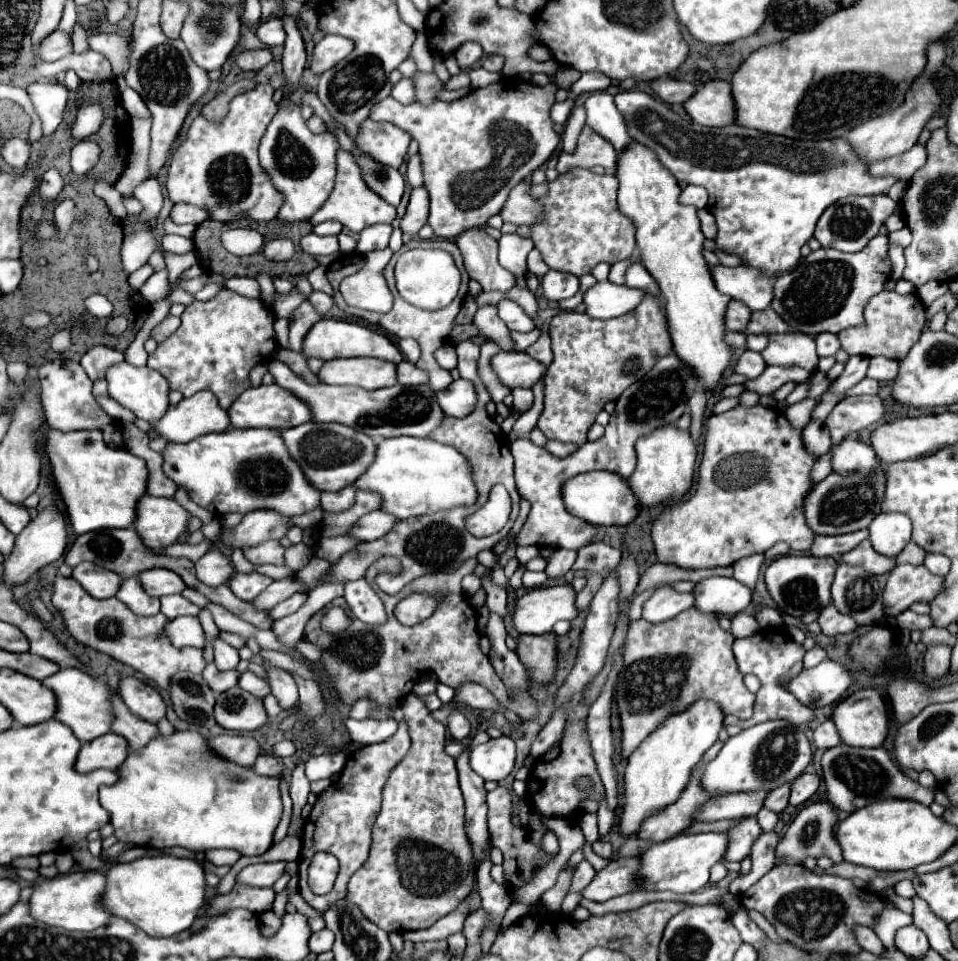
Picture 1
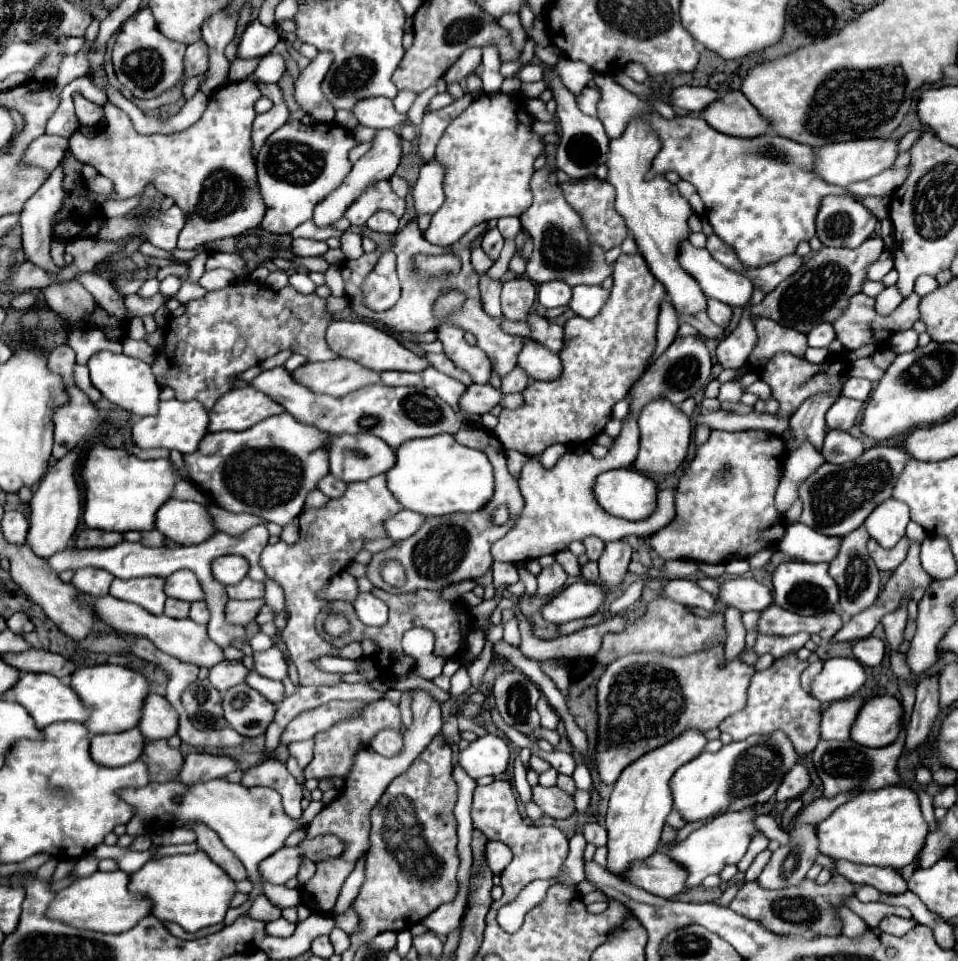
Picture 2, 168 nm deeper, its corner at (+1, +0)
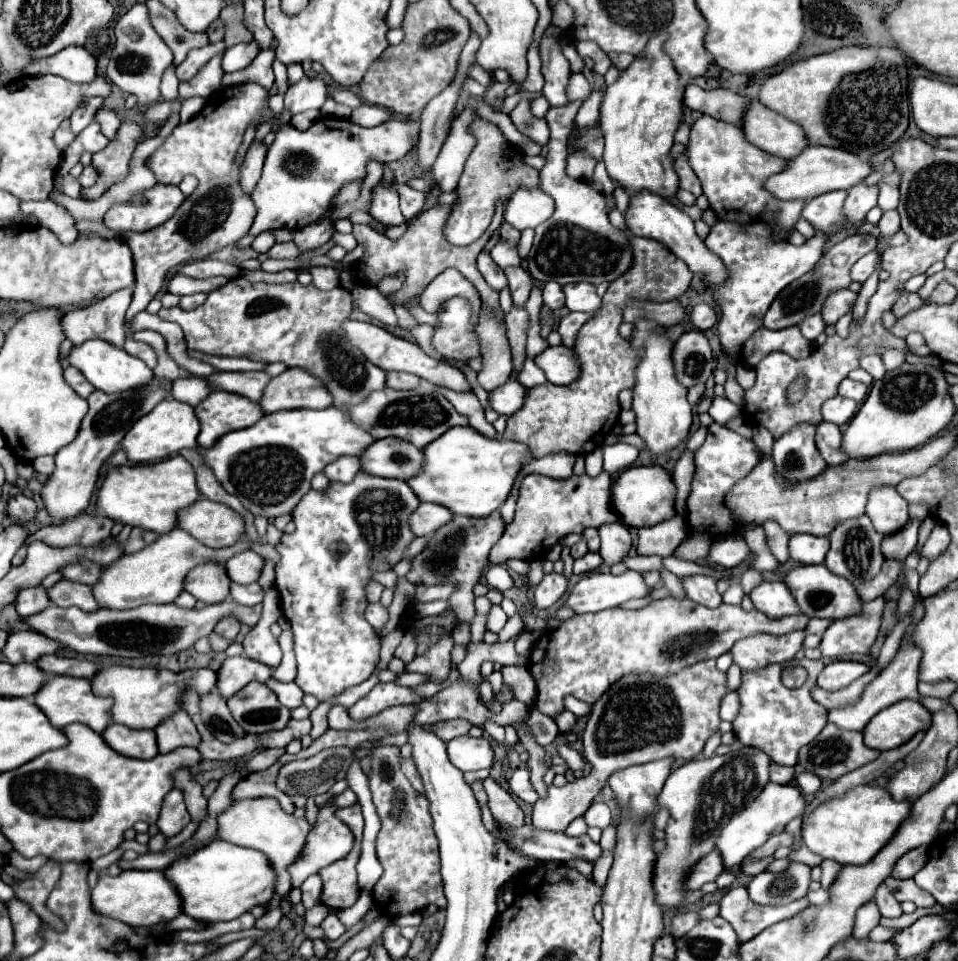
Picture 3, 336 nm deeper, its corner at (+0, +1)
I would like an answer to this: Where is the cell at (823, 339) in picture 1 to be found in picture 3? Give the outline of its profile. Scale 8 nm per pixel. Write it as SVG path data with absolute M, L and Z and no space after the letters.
M809 316L809 320L803 320L803 324L801 324L799 328L801 328L801 332L803 332L803 336L805 336L807 340L815 342L817 336L825 332L825 326L827 326L827 324L821 320L821 316Z

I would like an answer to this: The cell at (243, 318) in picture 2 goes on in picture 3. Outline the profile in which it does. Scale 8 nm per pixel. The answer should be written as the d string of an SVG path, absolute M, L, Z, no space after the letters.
M237 276L225 286L209 292L207 300L195 310L185 312L181 308L161 308L159 318L183 328L189 350L207 356L243 356L265 364L283 362L291 368L305 368L321 378L321 382L333 392L333 406L339 406L359 404L369 392L385 388L385 372L365 360L365 356L357 352L341 332L341 324L349 318L349 312L351 294L341 286L323 292L313 284L255 284Z

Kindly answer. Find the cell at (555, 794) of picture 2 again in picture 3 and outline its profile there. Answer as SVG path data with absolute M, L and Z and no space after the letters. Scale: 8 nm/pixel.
M715 660L697 662L689 668L679 670L677 674L669 674L669 676L653 676L649 672L621 676L591 706L591 714L587 718L587 728L583 732L583 756L591 764L591 774L585 778L577 778L575 782L567 782L562 787L549 786L547 796L543 800L537 800L537 804L533 806L533 826L537 830L565 832L565 828L575 818L585 814L585 810L589 808L593 798L603 790L603 786L609 782L609 776L617 770L623 770L623 768L629 768L635 764L661 760L667 756L673 756L677 760L695 758L703 750L707 738L717 730L719 704L727 692L731 692L727 688L727 674L717 670Z

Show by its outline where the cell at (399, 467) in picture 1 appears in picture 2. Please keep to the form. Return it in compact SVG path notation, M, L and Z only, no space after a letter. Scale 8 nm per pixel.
M454 435L406 441L396 449L396 465L386 473L388 489L404 509L422 515L452 515L458 511L472 513L482 509L494 493L494 469L488 455L480 449L460 445Z

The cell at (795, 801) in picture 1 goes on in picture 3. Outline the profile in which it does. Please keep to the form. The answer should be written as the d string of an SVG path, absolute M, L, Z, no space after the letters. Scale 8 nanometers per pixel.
M773 764L773 770L771 770L771 782L775 782L775 784L791 784L793 778L795 778L795 768Z

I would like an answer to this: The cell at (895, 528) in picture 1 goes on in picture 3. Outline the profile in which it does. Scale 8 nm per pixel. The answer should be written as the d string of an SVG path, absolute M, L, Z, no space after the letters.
M875 488L869 494L867 516L871 518L875 530L883 536L899 532L909 522L907 502L895 488Z

